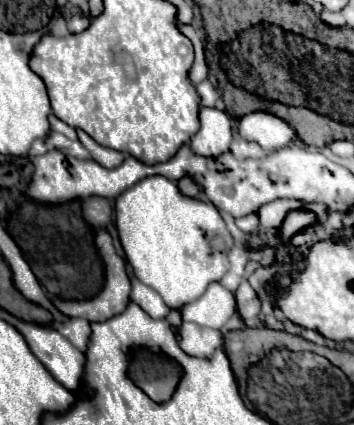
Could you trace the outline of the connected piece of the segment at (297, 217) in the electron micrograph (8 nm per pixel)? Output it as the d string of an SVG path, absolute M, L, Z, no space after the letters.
M292 210L288 212L288 216L284 218L280 230L278 230L278 238L280 238L280 244L288 246L292 236L306 230L308 226L314 226L316 224L316 214L310 212L310 210Z

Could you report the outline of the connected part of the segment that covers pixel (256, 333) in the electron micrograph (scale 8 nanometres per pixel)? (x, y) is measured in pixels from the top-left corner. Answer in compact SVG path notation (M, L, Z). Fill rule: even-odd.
M240 328L224 334L224 352L230 358L242 396L248 382L248 368L276 348L288 348L294 352L306 350L306 340L302 336L292 336L270 328Z

